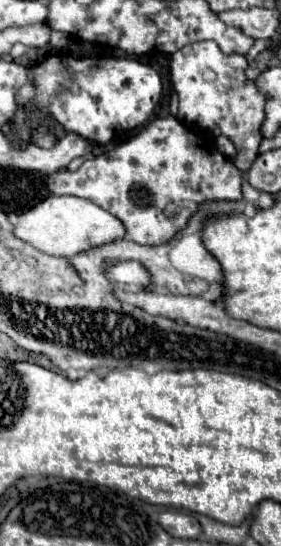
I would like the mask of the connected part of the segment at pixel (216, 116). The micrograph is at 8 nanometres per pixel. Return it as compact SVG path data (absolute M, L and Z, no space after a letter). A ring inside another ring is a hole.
M199 41L199 43L185 45L183 49L179 49L177 53L173 53L169 57L169 73L171 73L173 89L179 95L179 121L181 123L195 123L203 129L209 129L215 135L229 137L239 151L235 157L235 165L243 173L257 159L257 147L263 139L259 133L259 127L265 119L265 111L263 111L265 97L257 91L253 81L249 81L245 77L245 69L247 69L247 59L243 55L223 55L221 49L213 41Z

